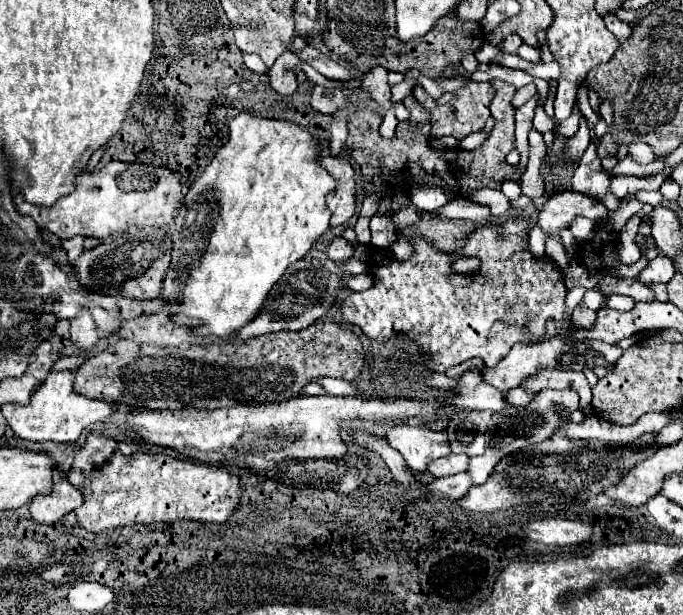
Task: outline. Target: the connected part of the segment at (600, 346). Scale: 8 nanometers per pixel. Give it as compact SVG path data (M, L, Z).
M599 340L584 341L591 344L593 350L599 351L601 355L605 356L605 360L607 360L608 363L615 363L617 359L619 359L619 357L621 357L623 354L623 350L617 345L610 345Z

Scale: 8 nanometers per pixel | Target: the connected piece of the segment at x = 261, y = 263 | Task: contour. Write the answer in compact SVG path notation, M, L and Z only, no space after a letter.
M239 113L231 121L229 131L229 141L205 167L201 177L191 183L183 207L175 217L175 227L171 229L171 263L163 281L163 293L185 303L187 317L203 321L201 327L193 329L193 335L221 335L225 341L259 315L269 291L285 269L303 259L315 239L325 233L331 219L325 195L337 183L317 163L317 137L291 121Z

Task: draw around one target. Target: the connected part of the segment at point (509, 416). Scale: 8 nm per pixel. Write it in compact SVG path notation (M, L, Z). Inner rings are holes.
M541 391L537 395L537 399L533 399L527 407L507 407L499 413L495 413L491 417L491 423L489 423L489 429L487 429L487 441L489 441L489 447L485 450L481 456L474 456L469 459L469 467L467 467L467 473L471 475L471 481L473 485L483 485L489 477L489 473L493 471L495 463L505 457L511 451L519 451L519 449L525 449L527 445L531 443L537 443L537 441L543 441L543 439L549 439L557 427L559 427L559 421L563 417L567 417L565 413L563 415L557 415L553 411L553 405L565 405L569 411L577 409L579 407L579 393L577 391Z

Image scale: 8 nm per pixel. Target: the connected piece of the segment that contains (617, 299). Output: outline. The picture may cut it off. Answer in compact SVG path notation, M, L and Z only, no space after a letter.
M609 295L607 299L609 309L617 309L617 311L629 311L635 305L635 299L629 295Z

